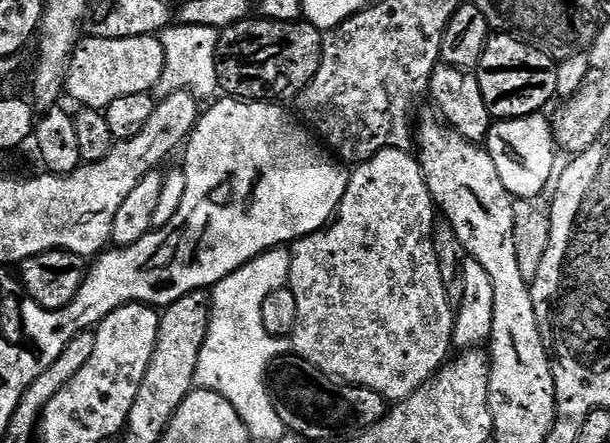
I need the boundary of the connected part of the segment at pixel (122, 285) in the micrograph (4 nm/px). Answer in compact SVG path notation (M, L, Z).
M221 97L221 100L214 107L206 106L204 108L201 118L197 120L197 128L189 136L187 146L184 148L184 151L186 150L186 183L183 183L179 209L171 217L168 225L158 226L129 247L117 247L116 249L106 250L96 260L98 263L94 267L92 264L86 270L83 285L79 289L79 293L71 301L71 309L68 309L68 311L71 311L73 319L75 319L73 323L67 325L69 329L73 329L76 335L80 335L82 331L96 328L97 324L102 323L111 312L128 303L147 303L158 309L164 309L170 303L179 301L179 297L183 297L187 293L205 291L206 289L216 287L219 281L226 279L231 272L239 269L243 264L250 263L256 255L261 255L264 251L271 251L275 247L292 245L305 235L321 230L326 223L332 220L333 216L337 213L337 206L341 204L349 188L350 172L347 170L346 164L338 159L308 126L302 125L299 122L298 116L292 110L290 110L291 112L284 111L283 108L285 107L278 105L276 102L245 102L242 99L228 97Z

